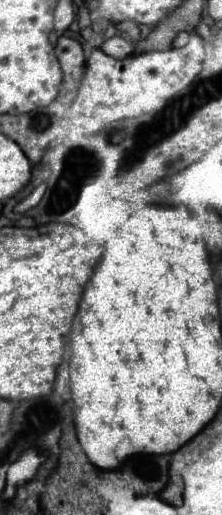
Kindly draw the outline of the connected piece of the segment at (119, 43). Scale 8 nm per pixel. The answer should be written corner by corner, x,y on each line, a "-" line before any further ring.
116,35
116,37
108,39
108,41
104,41
102,51
104,51
106,55
114,57
114,59
126,59
126,57
132,55
132,45
130,45
124,37

